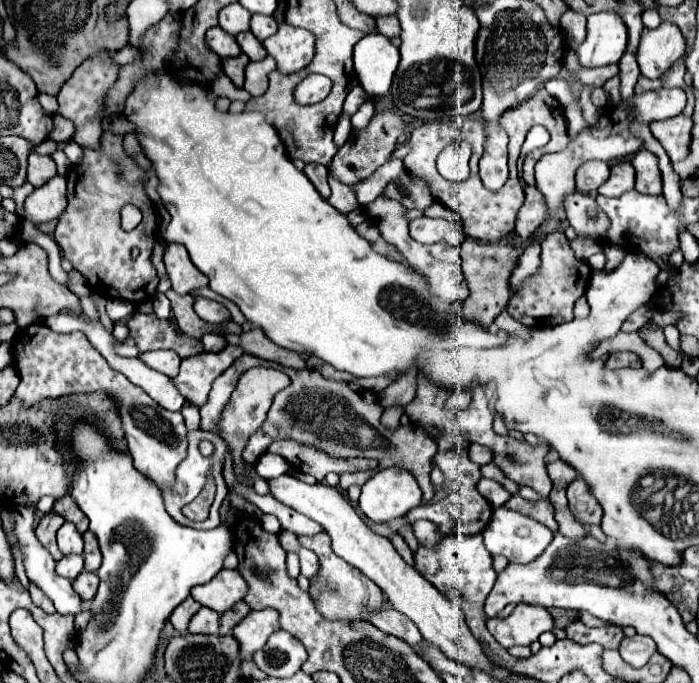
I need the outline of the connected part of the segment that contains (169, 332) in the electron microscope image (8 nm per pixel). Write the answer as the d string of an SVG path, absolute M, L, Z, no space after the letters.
M135 312L127 320L127 326L135 340L135 346L141 352L145 352L145 350L173 350L181 358L197 356L203 352L203 344L197 338L185 336L175 326L175 322L159 320L155 316L155 312L151 312L151 314Z

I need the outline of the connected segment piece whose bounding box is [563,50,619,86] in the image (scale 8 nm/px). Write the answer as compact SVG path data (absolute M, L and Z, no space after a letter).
M569 50L565 54L563 66L577 78L579 84L583 86L603 86L611 76L619 73L617 64L601 66L601 68L581 68L581 64L577 64L577 56L573 50Z

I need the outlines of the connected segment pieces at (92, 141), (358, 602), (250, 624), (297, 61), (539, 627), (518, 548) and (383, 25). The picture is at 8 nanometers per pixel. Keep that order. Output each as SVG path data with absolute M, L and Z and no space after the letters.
M97 52L97 56L89 56L89 60L85 60L85 64L77 68L77 72L73 72L73 76L63 84L61 92L57 94L59 114L75 124L73 140L79 146L89 146L89 148L99 146L99 138L103 132L101 120L103 120L105 98L107 98L109 88L115 84L119 76L119 68L121 68L117 62L113 62L113 56L115 52Z
M319 532L315 536L301 536L299 542L313 550L319 558L319 574L311 578L309 594L315 600L317 610L327 618L327 620L361 620L365 612L373 612L373 582L355 566L347 564L343 558L339 558L331 550L331 540L325 532Z
M265 608L259 612L249 612L237 628L233 628L233 636L239 642L241 658L253 656L257 650L261 650L267 642L267 638L279 630L279 612L273 608Z
M279 24L277 34L263 42L269 56L275 58L277 70L283 74L293 74L305 68L315 54L315 38L309 30L295 28L289 24Z
M517 604L515 610L507 618L487 618L487 628L489 632L505 646L529 646L539 638L539 634L551 630L553 632L553 618L543 606L533 606L533 604Z
M499 506L493 510L493 516L485 528L485 546L491 554L501 554L511 562L529 562L535 560L547 546L549 540L553 540L553 532L545 528L543 524L531 520L529 516L521 516L519 512L507 510L505 506Z
M379 16L377 18L377 30L387 36L387 38L395 38L401 34L401 26L397 16Z

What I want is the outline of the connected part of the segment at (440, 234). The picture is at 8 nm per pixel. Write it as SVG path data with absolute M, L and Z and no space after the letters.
M421 216L421 218L411 220L409 230L411 230L411 238L417 240L417 242L421 242L421 244L443 242L445 232L447 232L447 220Z

